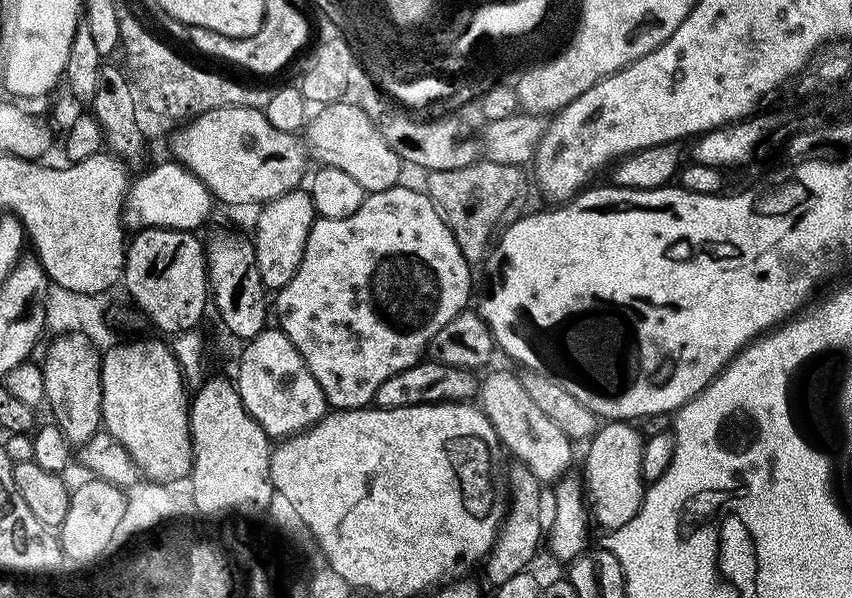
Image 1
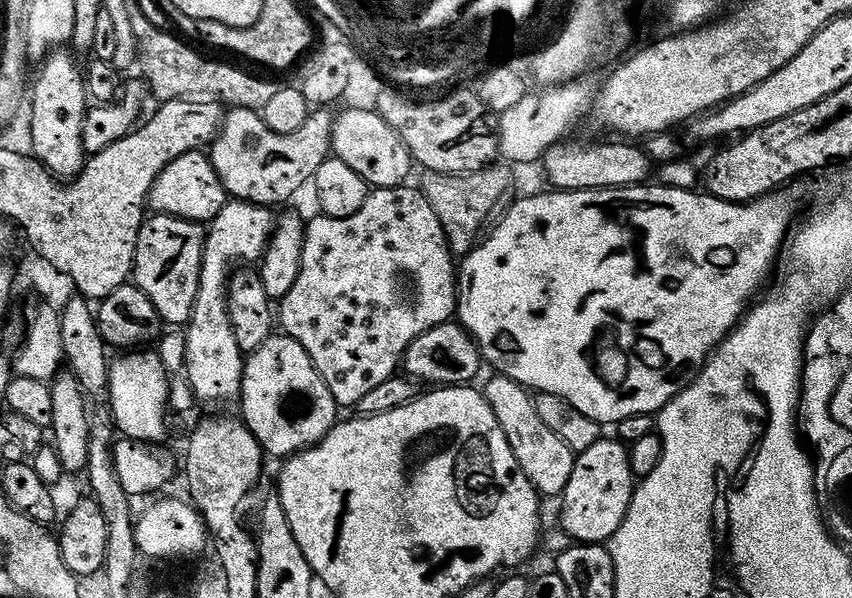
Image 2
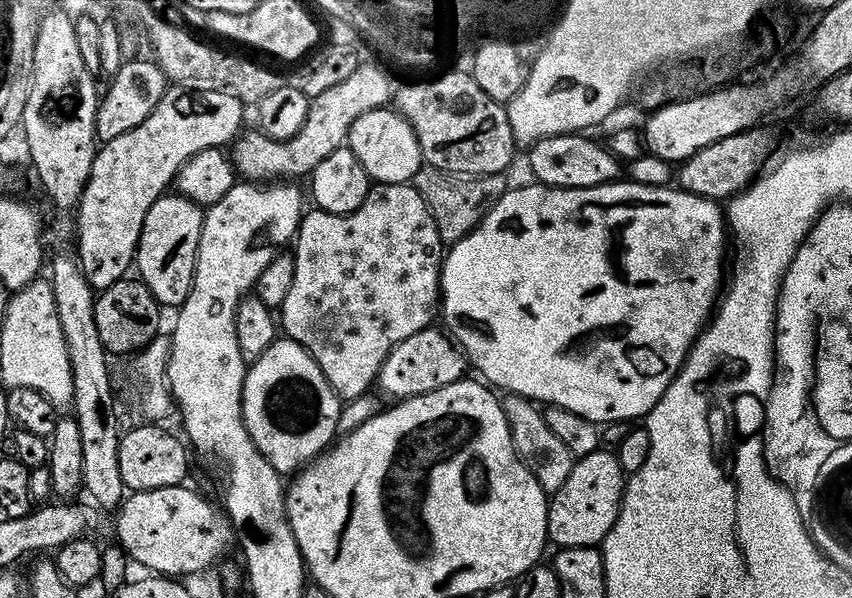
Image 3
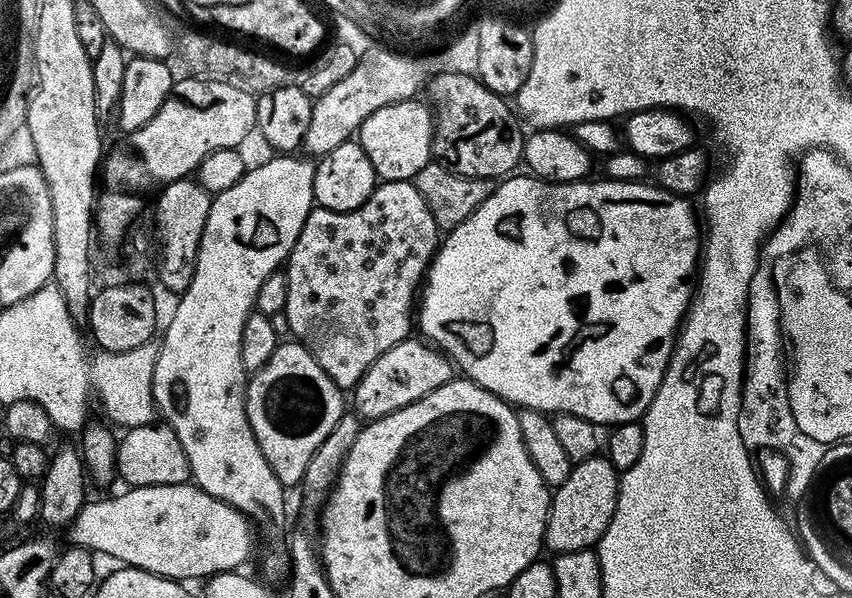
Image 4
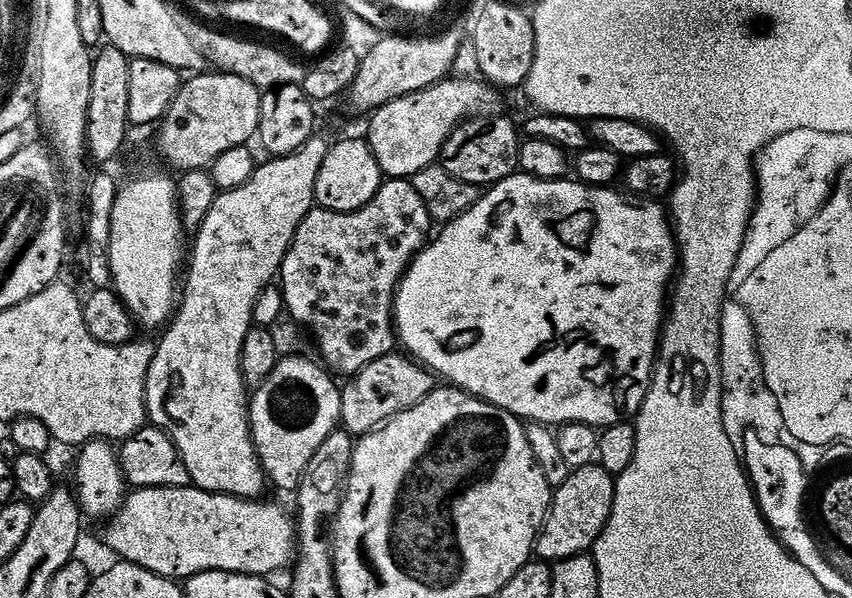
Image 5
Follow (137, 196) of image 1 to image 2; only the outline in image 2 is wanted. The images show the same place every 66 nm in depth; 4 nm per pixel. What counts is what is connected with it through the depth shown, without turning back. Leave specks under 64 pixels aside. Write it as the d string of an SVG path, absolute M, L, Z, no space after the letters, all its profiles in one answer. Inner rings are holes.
M193 150L178 154L178 158L171 160L158 174L158 178L154 178L146 201L153 213L164 212L168 216L182 216L186 220L210 222L218 210L222 210L222 206L228 203L230 197L212 168L211 159L202 153Z

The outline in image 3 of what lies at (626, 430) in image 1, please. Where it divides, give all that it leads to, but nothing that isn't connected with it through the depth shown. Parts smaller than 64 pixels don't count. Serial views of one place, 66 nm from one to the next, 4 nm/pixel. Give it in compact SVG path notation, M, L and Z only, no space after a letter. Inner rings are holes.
M597 450L579 457L573 463L566 482L554 493L551 493L548 505L548 539L557 549L561 548L591 548L599 545L606 534L614 526L620 513L620 499L624 497L626 474L620 469L620 463L615 451Z

